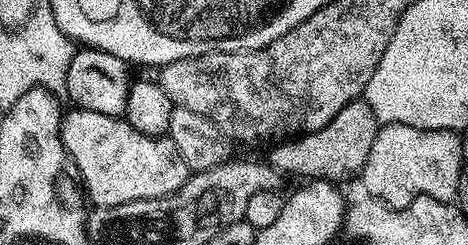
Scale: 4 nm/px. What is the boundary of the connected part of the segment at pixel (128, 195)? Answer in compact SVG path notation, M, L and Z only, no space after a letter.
M72 107L63 114L60 126L60 138L64 140L64 147L69 158L76 160L75 172L86 190L89 202L103 207L125 205L131 201L149 201L155 197L171 197L188 182L190 170L182 159L178 147L169 137L151 137L142 135L130 127L130 123L123 117L102 115L98 111L90 111L79 107Z

